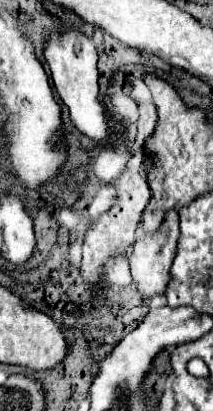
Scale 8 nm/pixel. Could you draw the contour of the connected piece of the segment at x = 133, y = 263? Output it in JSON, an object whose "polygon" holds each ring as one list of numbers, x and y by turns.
{"polygon":[[170,210,160,226,158,232,146,234,142,240,136,240,132,256,130,256,130,270,132,278,136,280,136,288,144,298,152,298,156,294,164,294,170,282,170,266,176,256,176,244,180,238,180,226,178,226,178,212]]}

